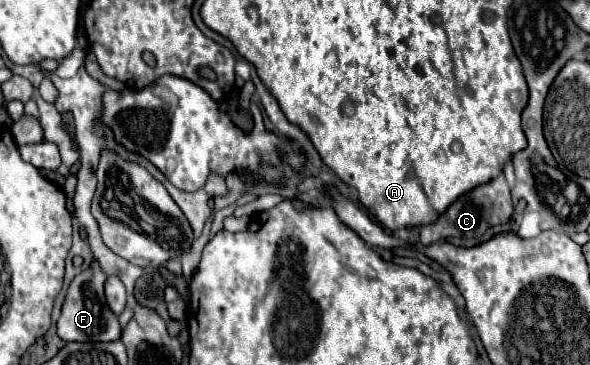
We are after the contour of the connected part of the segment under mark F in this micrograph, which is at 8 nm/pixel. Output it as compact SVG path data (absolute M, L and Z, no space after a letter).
M94 262L90 270L84 270L78 274L66 294L62 316L58 320L58 336L66 342L114 342L122 338L122 326L118 322L118 316L110 310L104 298L104 282L106 276L100 270L100 264Z

